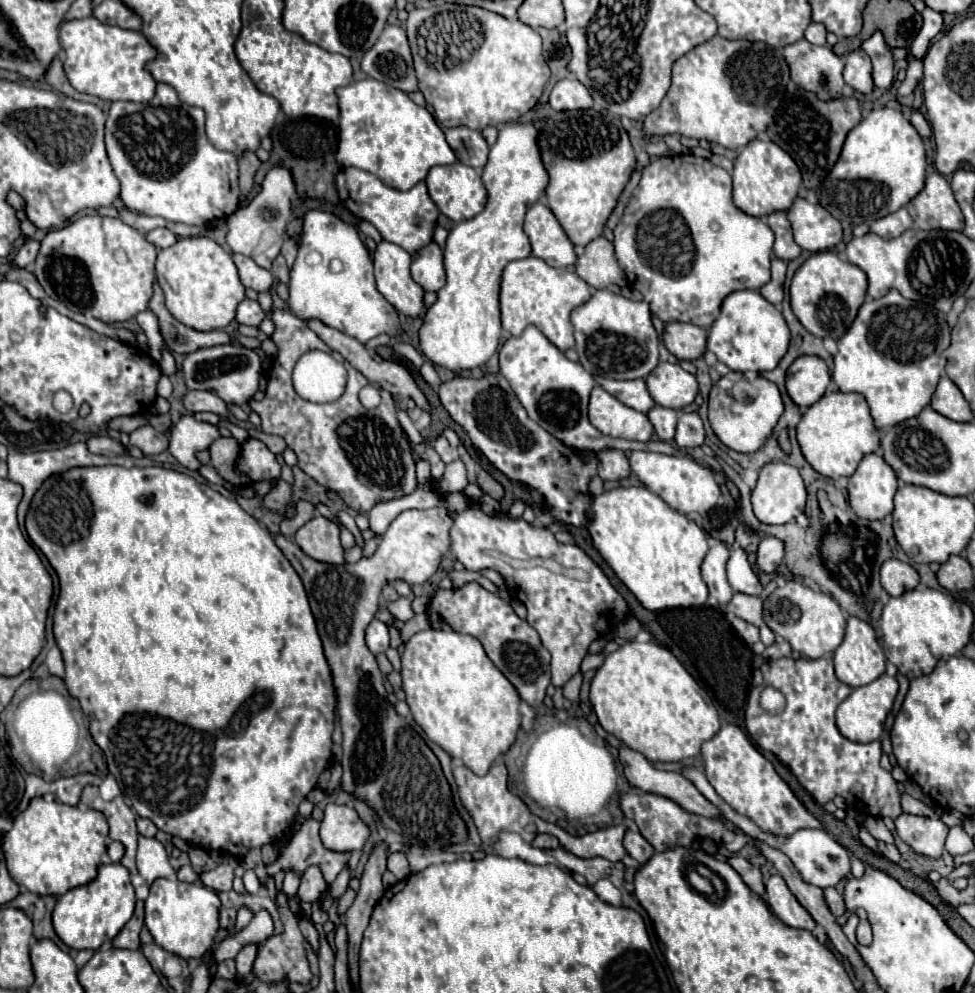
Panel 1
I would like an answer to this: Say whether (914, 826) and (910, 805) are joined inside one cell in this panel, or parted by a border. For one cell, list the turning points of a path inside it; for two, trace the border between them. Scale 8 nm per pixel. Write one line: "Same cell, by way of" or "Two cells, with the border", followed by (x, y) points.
Two cells, with the border (904, 812), (910, 813), (911, 815), (925, 816), (933, 819), (936, 819), (938, 817)

